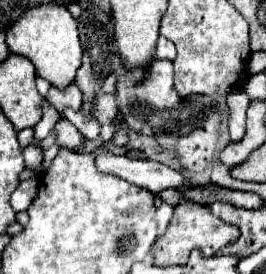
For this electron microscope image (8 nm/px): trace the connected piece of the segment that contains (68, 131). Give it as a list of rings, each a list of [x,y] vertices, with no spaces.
[[[61,119],[57,125],[55,125],[55,129],[53,129],[53,133],[57,133],[57,145],[59,147],[67,147],[67,149],[71,149],[71,151],[77,151],[77,147],[81,145],[81,141],[83,141],[83,135],[69,123],[69,121],[65,121],[65,119]]]

